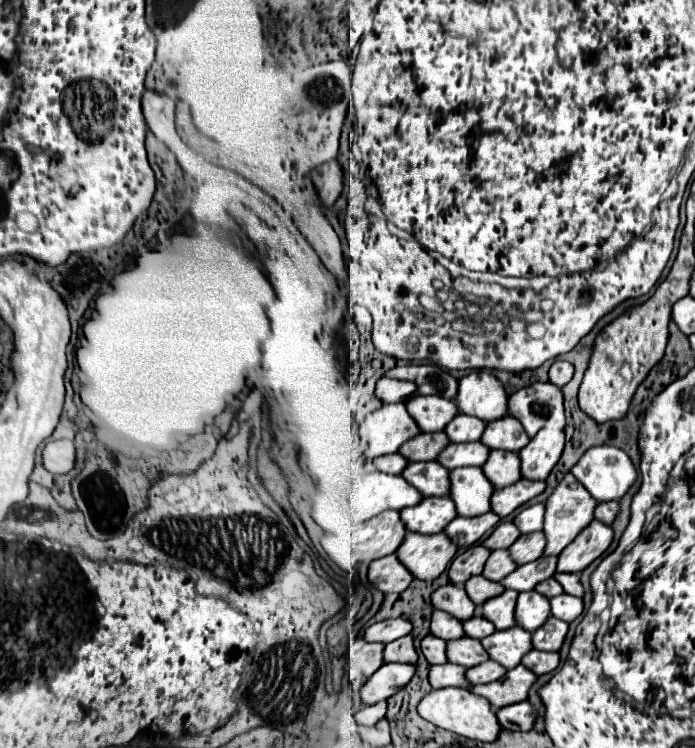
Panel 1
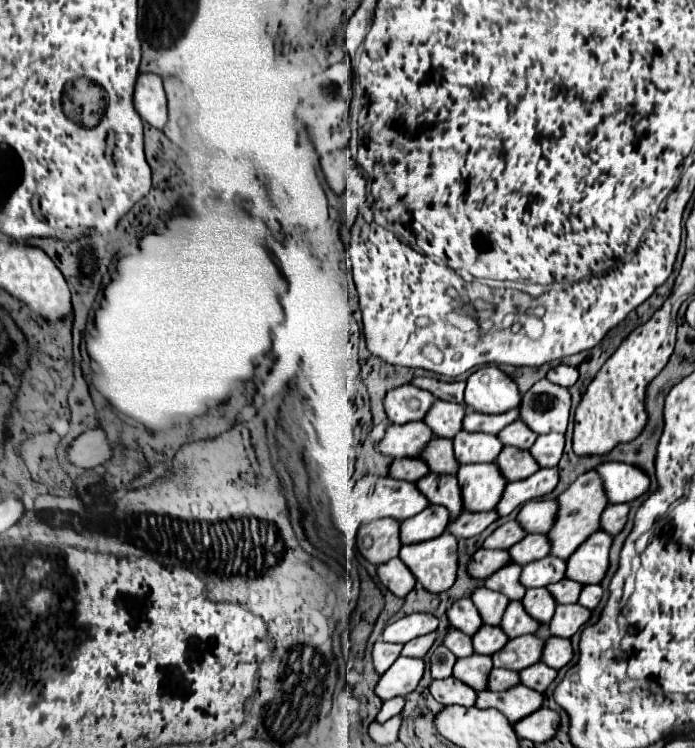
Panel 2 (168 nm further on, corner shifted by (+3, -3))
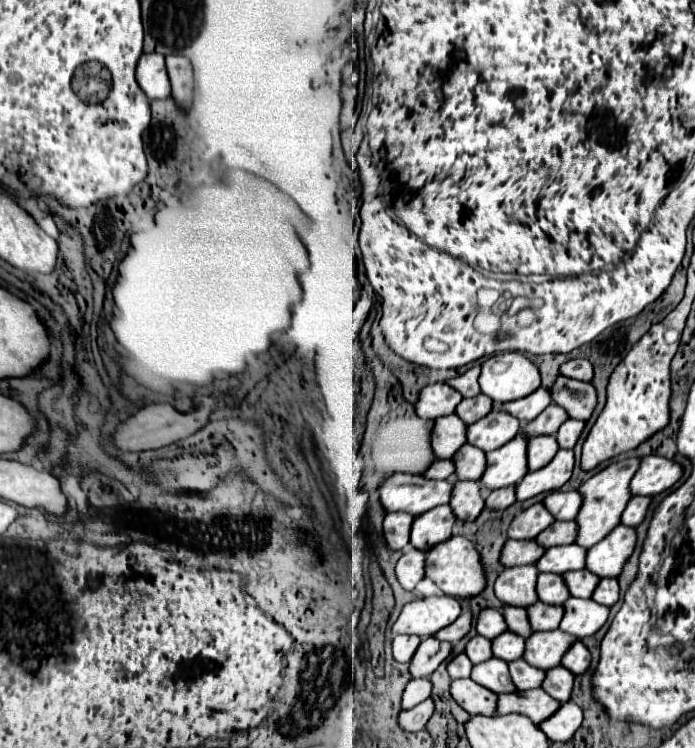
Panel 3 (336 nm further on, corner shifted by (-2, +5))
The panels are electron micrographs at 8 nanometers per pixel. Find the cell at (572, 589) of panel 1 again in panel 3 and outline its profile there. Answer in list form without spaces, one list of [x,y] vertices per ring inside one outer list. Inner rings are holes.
[[[602,578],[598,588],[594,590],[594,596],[592,596],[598,604],[604,604],[604,606],[614,606],[620,598],[620,588],[618,588],[618,580],[616,578]]]

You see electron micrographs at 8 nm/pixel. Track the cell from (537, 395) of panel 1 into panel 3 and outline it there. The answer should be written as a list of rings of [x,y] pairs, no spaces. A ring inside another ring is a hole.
[[[560,376],[552,386],[552,402],[562,406],[570,418],[588,420],[598,404],[598,394],[590,382]]]

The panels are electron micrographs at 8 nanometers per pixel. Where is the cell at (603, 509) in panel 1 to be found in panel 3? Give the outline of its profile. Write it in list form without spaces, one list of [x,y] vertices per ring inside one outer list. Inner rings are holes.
[[[634,496],[630,500],[630,504],[628,504],[628,508],[624,510],[622,524],[626,524],[626,526],[638,526],[640,522],[644,522],[644,518],[648,514],[648,508],[650,508],[650,502],[652,502],[650,496]]]

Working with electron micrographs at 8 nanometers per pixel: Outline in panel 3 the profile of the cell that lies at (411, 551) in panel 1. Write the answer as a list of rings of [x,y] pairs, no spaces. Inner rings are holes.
[[[452,536],[450,540],[428,550],[426,576],[434,580],[434,584],[444,594],[450,594],[454,598],[474,598],[486,588],[486,574],[484,574],[484,566],[478,556],[478,550],[472,546],[470,540],[462,536]]]

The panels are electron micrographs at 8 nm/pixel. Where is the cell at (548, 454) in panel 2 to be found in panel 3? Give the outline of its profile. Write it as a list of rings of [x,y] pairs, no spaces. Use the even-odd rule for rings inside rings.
[[[566,420],[560,430],[556,432],[556,440],[560,444],[560,448],[574,448],[582,430],[584,430],[586,422],[584,420]]]

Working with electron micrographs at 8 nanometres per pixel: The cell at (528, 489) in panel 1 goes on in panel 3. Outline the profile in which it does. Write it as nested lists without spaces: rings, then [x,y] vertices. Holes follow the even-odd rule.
[[[562,448],[548,466],[536,472],[528,472],[524,476],[524,480],[516,488],[518,500],[528,500],[538,494],[554,492],[562,488],[570,480],[572,468],[574,468],[574,450]]]

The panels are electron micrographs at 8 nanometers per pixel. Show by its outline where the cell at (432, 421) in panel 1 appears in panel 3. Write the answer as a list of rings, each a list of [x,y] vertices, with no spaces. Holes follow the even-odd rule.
[[[476,396],[476,398],[464,398],[458,408],[456,408],[456,414],[462,418],[462,420],[480,420],[482,416],[490,414],[492,412],[492,400],[488,396]]]

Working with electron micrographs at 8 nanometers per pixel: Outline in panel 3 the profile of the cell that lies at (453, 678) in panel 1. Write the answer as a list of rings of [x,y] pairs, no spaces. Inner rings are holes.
[[[452,680],[452,698],[470,714],[470,716],[494,716],[498,694],[478,686],[474,680]]]

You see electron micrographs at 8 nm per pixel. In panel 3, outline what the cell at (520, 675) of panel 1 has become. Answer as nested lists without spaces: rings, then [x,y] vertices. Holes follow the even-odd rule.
[[[542,688],[498,696],[498,714],[524,714],[534,724],[542,724],[542,720],[552,716],[558,708],[560,702],[546,694]]]

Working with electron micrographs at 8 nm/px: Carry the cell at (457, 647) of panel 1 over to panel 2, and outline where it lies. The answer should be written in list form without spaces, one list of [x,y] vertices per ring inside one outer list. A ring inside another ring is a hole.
[[[475,654],[467,658],[457,658],[457,664],[453,666],[453,676],[475,690],[483,690],[487,688],[487,676],[491,668],[493,668],[493,662],[489,656]]]

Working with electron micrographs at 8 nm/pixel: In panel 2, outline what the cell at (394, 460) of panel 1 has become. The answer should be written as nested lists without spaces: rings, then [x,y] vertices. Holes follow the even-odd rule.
[[[397,458],[391,462],[389,466],[389,476],[397,478],[397,480],[407,480],[407,482],[417,482],[419,478],[423,478],[425,474],[429,474],[429,468],[423,460],[409,460],[409,458]]]

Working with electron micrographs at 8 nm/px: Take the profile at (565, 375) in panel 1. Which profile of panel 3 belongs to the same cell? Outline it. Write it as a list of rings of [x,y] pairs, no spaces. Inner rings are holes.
[[[582,358],[568,360],[566,364],[560,366],[560,372],[562,372],[562,376],[574,378],[574,380],[582,380],[582,382],[590,382],[592,376],[594,376],[592,364],[588,360],[582,360]]]

